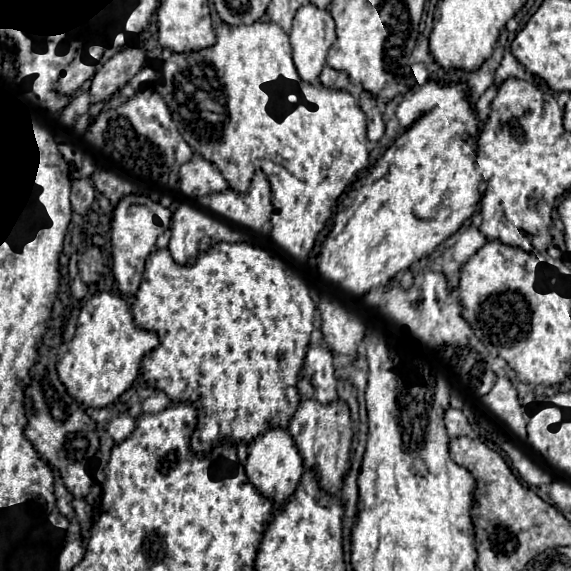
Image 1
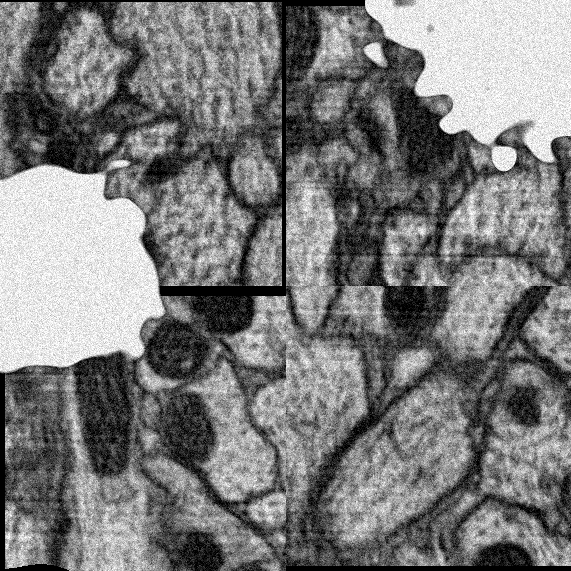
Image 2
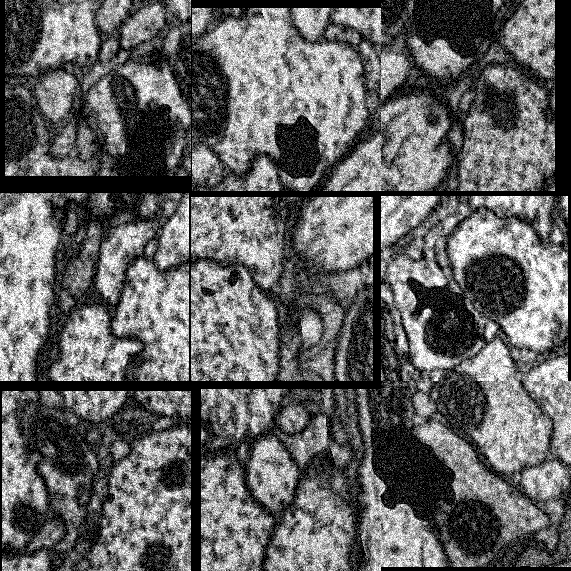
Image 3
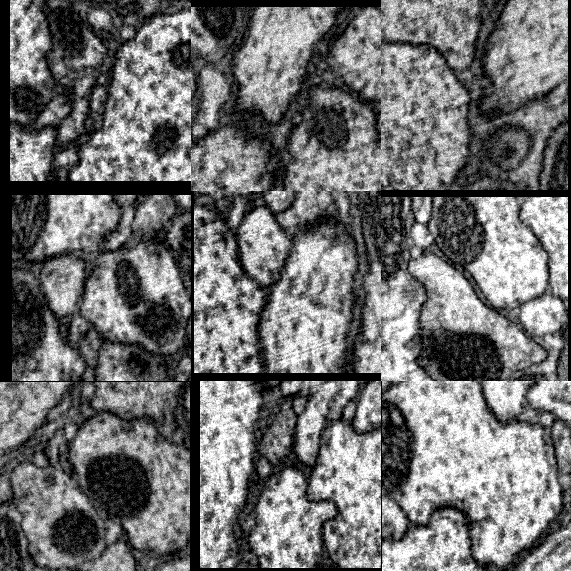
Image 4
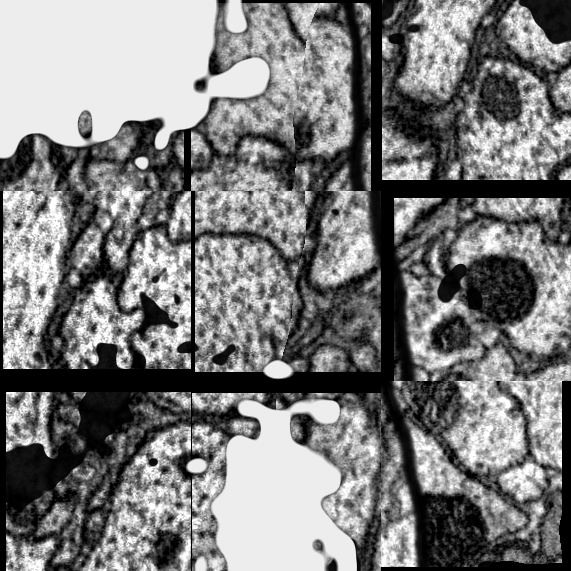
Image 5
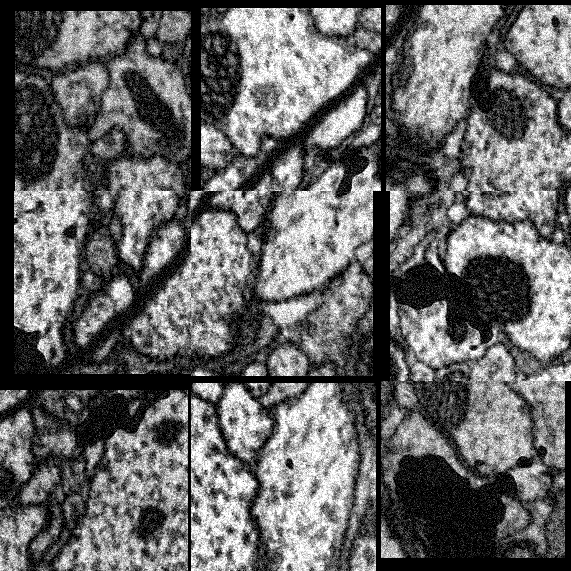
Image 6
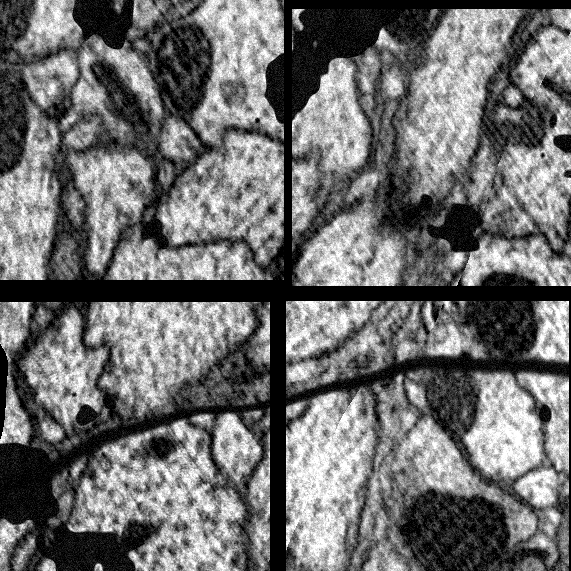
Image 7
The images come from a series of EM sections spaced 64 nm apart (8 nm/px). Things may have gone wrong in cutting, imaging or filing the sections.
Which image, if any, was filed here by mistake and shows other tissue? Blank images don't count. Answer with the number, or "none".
none

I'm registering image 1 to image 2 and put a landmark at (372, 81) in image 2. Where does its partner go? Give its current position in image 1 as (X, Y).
(77, 109)

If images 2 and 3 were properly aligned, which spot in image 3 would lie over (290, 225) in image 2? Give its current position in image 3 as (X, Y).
(7, 237)

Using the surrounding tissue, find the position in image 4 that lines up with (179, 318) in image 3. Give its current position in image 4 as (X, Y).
(376, 487)

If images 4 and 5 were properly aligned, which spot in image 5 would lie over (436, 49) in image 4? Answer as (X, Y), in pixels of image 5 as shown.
(266, 244)

